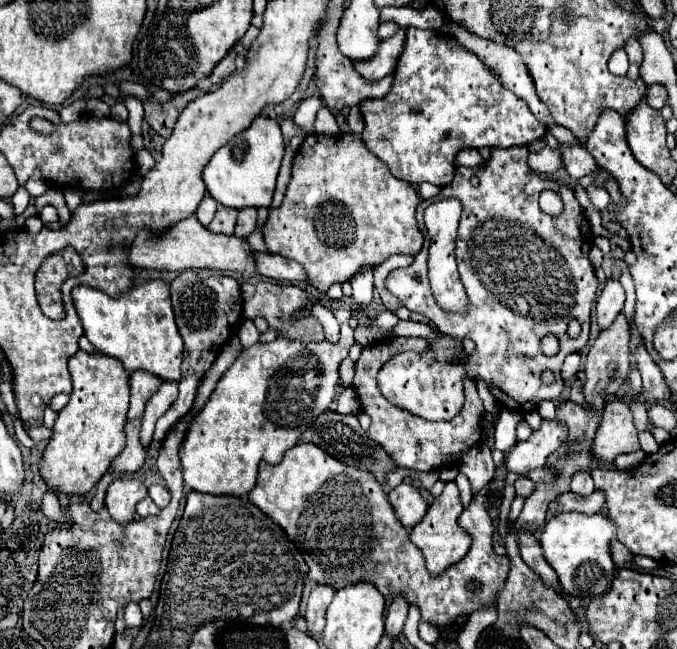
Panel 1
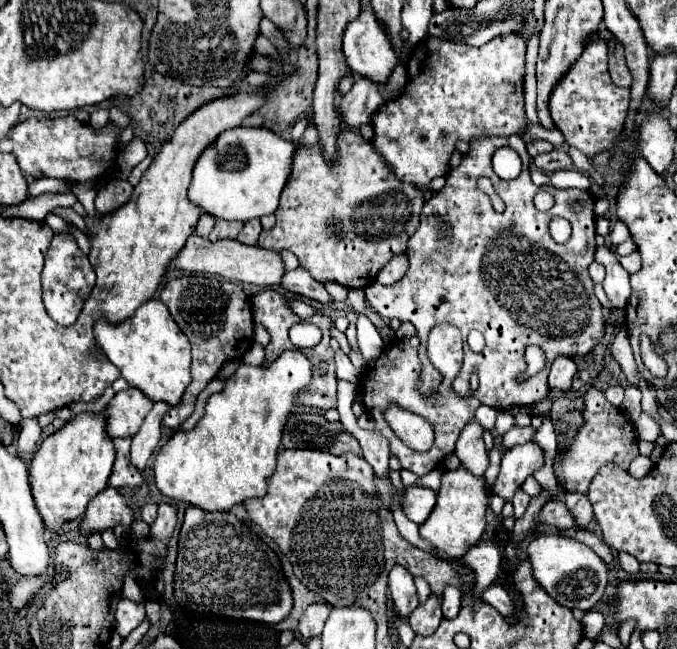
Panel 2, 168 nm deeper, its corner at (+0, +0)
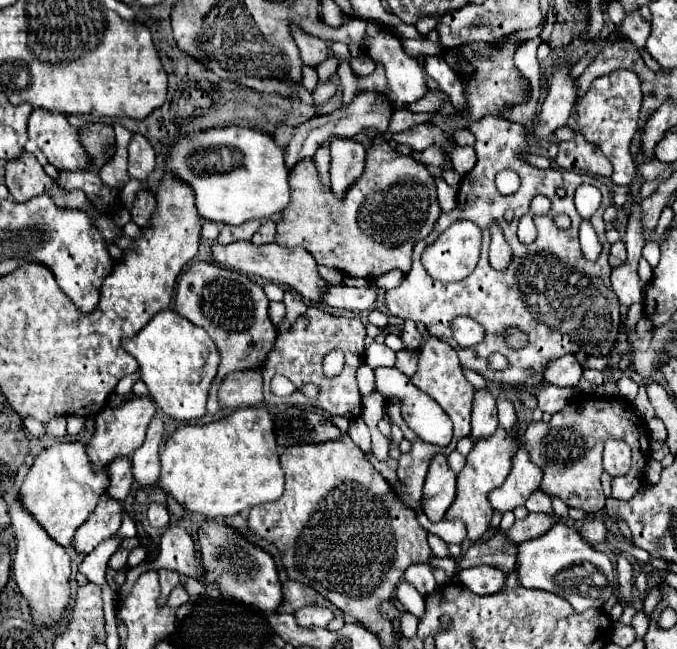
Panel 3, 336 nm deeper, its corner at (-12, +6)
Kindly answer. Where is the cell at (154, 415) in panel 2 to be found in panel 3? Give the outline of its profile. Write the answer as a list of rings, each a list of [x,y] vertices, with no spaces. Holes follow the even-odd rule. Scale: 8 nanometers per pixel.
[[[154,416],[148,426],[144,444],[132,456],[132,464],[134,464],[132,474],[140,486],[152,486],[160,476],[158,454],[160,454],[162,438],[164,438],[164,422],[158,416]]]

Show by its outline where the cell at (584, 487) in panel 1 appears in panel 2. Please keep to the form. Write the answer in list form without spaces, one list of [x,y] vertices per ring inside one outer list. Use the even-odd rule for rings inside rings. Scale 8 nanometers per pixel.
[[[566,494],[564,502],[568,504],[568,510],[572,510],[572,518],[576,518],[576,524],[580,530],[588,528],[590,520],[592,520],[592,504],[588,504],[586,496],[578,496],[578,494]]]

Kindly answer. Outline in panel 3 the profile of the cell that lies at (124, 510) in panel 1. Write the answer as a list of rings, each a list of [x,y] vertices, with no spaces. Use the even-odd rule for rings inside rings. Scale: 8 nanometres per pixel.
[[[104,494],[90,518],[76,530],[72,544],[82,556],[90,554],[102,540],[114,536],[120,530],[124,514],[124,504]]]

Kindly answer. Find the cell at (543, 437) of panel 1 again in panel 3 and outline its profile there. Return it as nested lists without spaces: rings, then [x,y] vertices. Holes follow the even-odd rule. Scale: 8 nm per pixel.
[[[524,444],[518,446],[516,454],[512,456],[512,470],[502,486],[490,492],[490,504],[494,510],[506,512],[522,506],[526,498],[540,486],[542,470],[530,460],[530,454]]]

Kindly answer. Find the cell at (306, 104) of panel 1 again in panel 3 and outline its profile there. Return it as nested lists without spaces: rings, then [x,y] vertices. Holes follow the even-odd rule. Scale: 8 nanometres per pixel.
[[[320,146],[318,148],[318,152],[314,154],[314,162],[318,166],[322,184],[330,186],[330,174],[328,174],[328,168],[330,168],[330,150],[328,150],[328,146]]]

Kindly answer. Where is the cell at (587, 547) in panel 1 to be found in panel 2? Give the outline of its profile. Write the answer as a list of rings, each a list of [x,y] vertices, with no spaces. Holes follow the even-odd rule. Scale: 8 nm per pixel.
[[[548,534],[532,538],[528,544],[528,560],[532,564],[534,580],[564,608],[578,608],[588,612],[606,590],[608,568],[600,556],[596,556],[588,546],[560,534]]]

